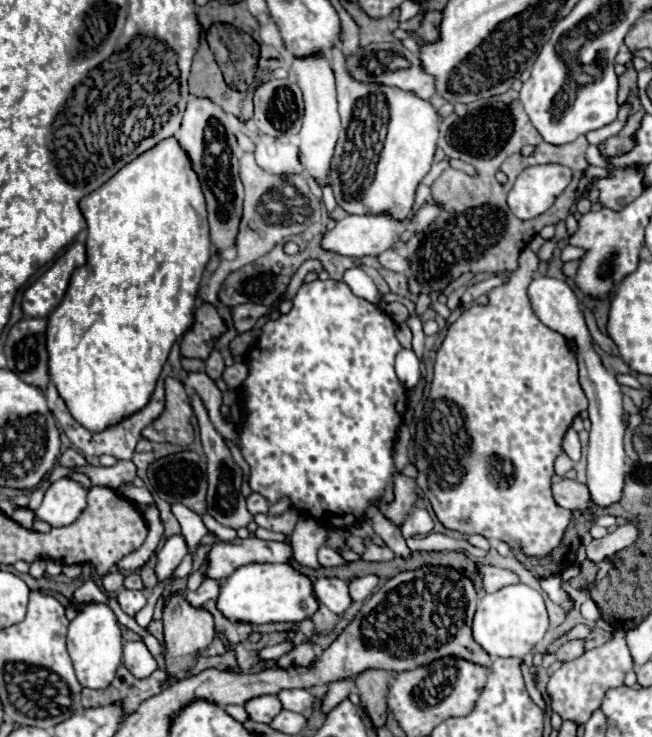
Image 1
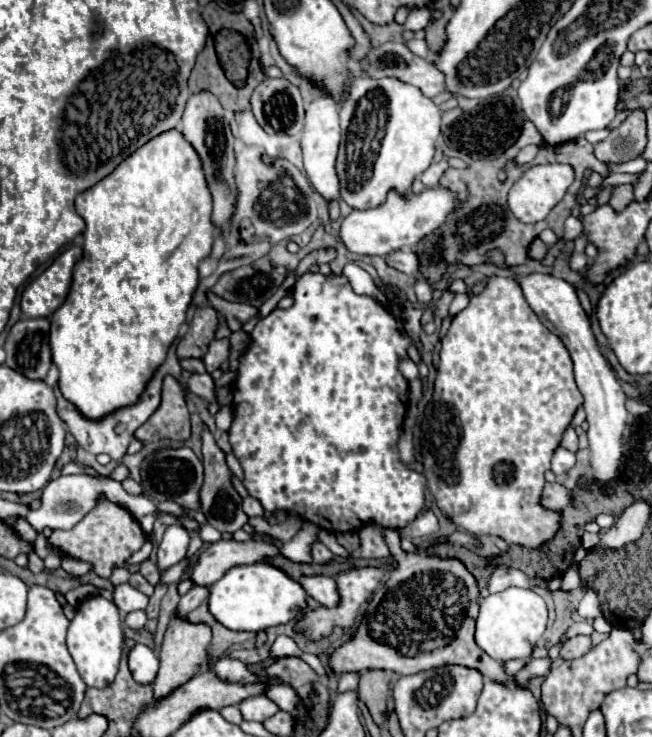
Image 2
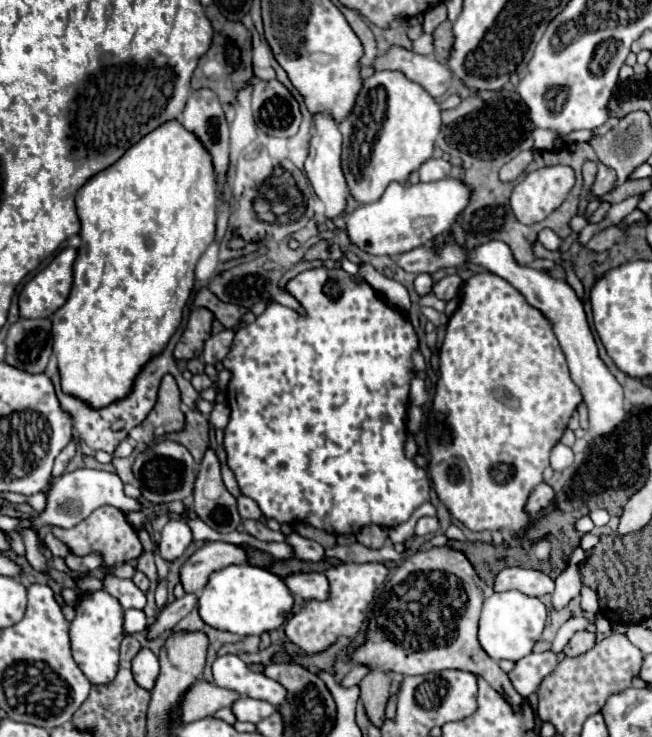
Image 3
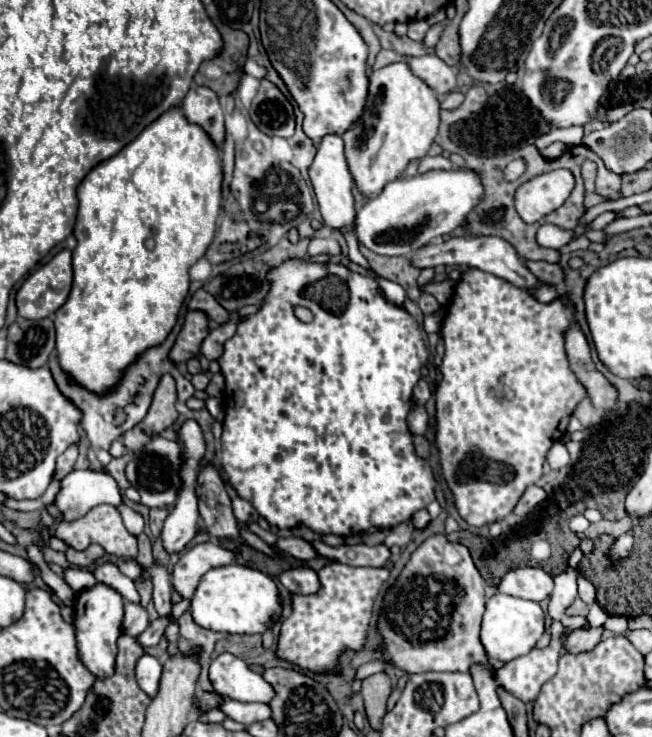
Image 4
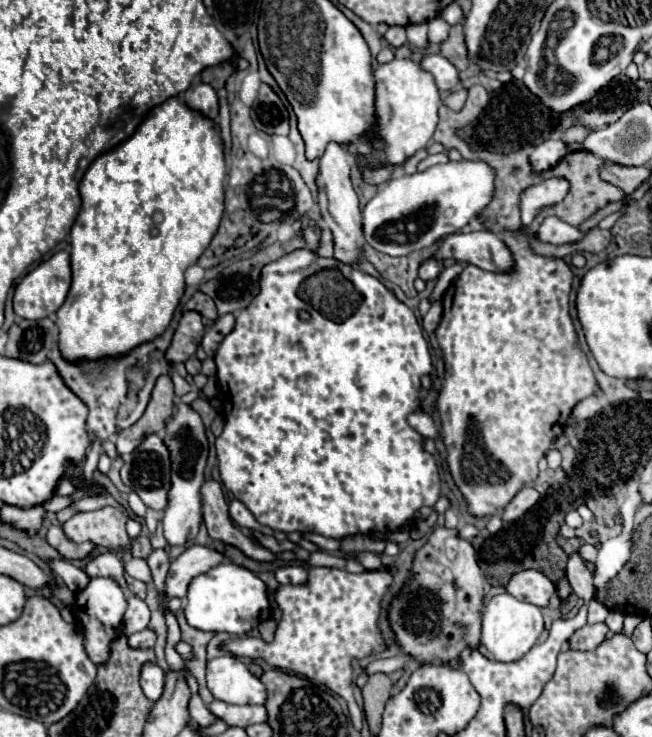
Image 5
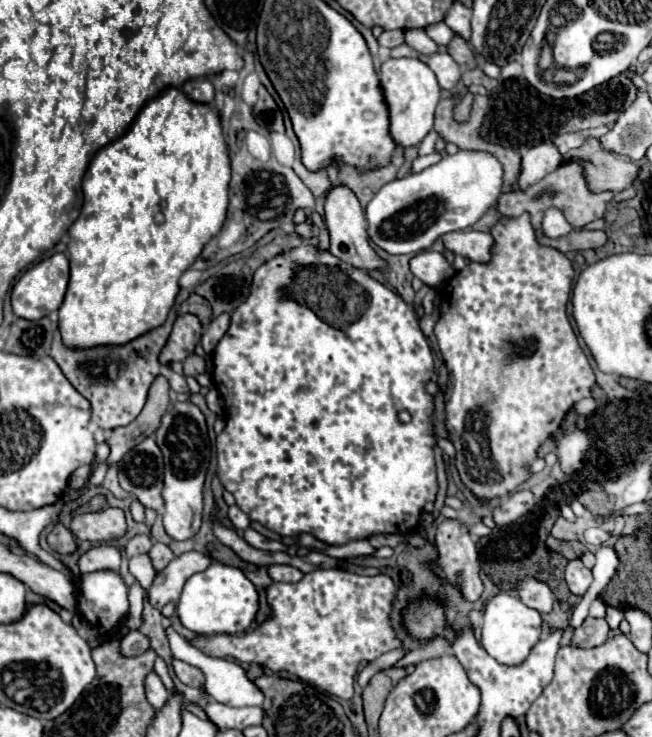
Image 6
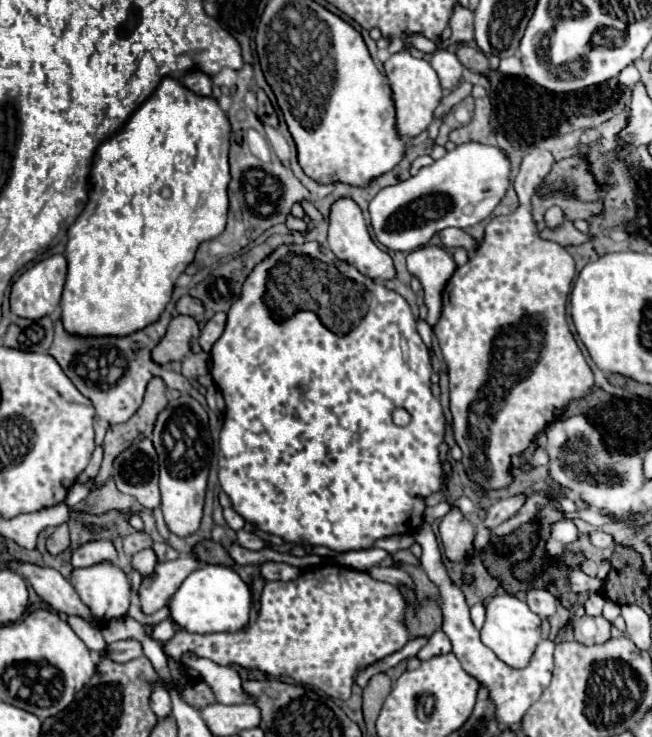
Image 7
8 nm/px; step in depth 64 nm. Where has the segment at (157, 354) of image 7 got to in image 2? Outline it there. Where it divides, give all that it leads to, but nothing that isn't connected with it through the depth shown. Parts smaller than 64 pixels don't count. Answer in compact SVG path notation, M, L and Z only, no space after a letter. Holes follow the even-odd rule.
M210 306L196 308L184 338L178 344L178 358L202 358L208 350L208 344L214 340L214 332L218 326L218 314Z

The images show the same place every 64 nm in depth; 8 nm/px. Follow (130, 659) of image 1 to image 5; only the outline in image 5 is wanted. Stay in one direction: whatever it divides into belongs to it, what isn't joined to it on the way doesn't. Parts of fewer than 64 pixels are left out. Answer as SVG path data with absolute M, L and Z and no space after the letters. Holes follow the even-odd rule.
M146 664L140 678L142 690L150 702L158 702L164 692L164 670L158 664Z

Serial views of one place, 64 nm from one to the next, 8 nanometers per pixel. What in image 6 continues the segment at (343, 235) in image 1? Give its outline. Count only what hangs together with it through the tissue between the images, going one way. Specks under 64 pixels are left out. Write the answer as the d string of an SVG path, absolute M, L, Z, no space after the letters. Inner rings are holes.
M458 150L456 154L444 156L438 164L416 172L408 174L406 178L388 182L386 186L376 192L376 196L370 200L366 208L366 220L368 220L368 236L370 240L386 250L388 254L416 254L434 244L436 238L440 238L446 232L454 230L464 230L472 224L476 224L492 206L496 206L500 192L502 192L502 180L504 168L500 160L482 150Z

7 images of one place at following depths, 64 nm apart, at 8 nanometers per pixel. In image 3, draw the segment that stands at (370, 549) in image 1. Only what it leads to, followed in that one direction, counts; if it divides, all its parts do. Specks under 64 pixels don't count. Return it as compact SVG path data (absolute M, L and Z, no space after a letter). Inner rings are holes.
M366 526L360 530L356 540L368 548L382 548L388 540L388 528L382 526Z

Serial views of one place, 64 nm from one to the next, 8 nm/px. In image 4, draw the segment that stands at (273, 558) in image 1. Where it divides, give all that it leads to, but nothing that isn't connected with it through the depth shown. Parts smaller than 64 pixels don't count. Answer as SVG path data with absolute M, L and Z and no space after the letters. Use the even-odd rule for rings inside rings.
M212 542L206 544L196 544L190 550L186 550L178 564L172 570L172 588L184 598L190 600L192 592L196 590L196 584L200 582L200 576L204 576L204 572L230 564L234 562L234 552L222 548L222 546L214 546Z

